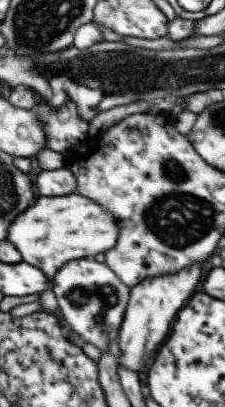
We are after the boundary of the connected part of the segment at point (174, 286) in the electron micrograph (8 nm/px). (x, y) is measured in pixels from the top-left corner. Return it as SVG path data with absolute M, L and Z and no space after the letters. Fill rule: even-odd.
M195 264L180 272L150 277L130 288L129 302L124 310L124 319L119 332L119 365L134 371L134 373L142 373L146 369L148 361L167 341L172 321L177 313L195 293L196 285L198 285L201 276L200 266L200 264Z

